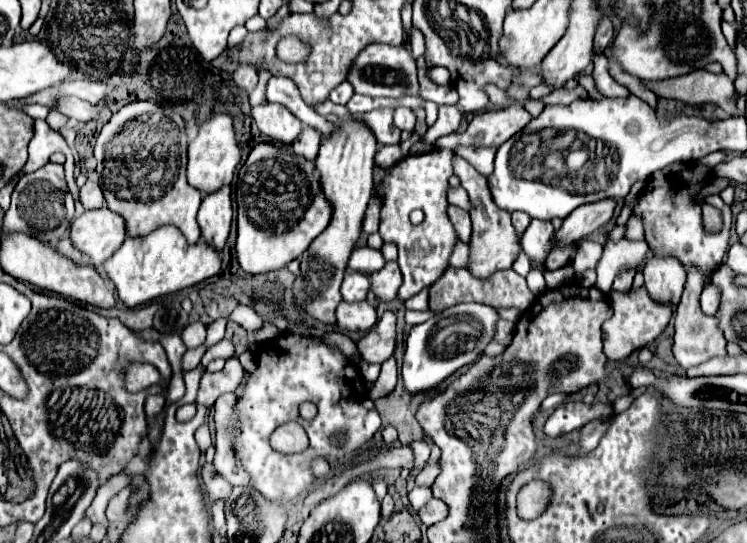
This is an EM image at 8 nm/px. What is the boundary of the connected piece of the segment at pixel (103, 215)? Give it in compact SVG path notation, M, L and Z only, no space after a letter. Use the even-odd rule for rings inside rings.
M108 208L86 210L72 222L70 238L74 246L82 250L94 266L98 266L122 246L126 238L124 218Z

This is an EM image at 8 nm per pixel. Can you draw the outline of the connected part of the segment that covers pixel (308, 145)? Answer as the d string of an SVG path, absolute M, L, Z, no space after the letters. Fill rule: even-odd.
M306 126L300 133L300 138L296 138L296 142L292 142L292 150L296 154L302 154L304 158L316 158L318 142L320 142L320 132Z

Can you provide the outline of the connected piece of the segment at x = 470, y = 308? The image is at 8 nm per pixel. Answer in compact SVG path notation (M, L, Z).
M456 304L436 314L424 324L410 330L406 340L406 354L402 362L402 380L408 394L420 394L438 388L446 378L466 364L480 358L482 350L488 346L498 314L486 304Z

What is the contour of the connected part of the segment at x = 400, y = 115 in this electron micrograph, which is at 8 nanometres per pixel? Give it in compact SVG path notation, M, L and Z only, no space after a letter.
M398 108L398 110L394 110L394 124L396 124L400 130L412 132L412 130L414 130L414 122L416 122L416 116L414 116L412 110L408 110L408 108Z

